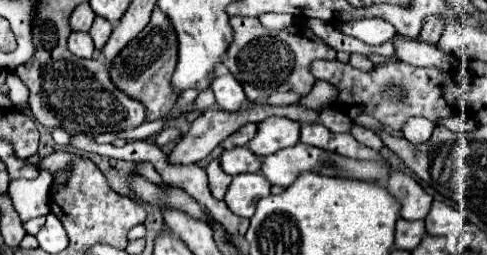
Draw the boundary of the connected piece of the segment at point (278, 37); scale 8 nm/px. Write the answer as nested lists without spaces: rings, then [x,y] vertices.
[[[232,17],[230,25],[234,37],[222,63],[240,81],[250,101],[266,99],[276,91],[294,91],[300,95],[308,95],[316,81],[310,73],[310,63],[316,59],[336,59],[336,51],[306,27],[268,31],[260,25],[258,19],[252,17]]]

